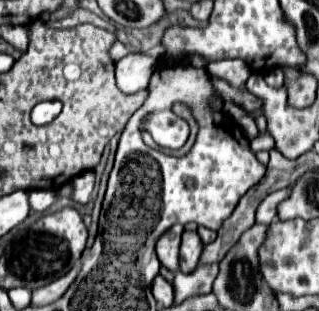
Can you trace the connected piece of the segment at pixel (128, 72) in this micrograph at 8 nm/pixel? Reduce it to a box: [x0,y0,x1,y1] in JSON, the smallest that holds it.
[115,54,157,94]

